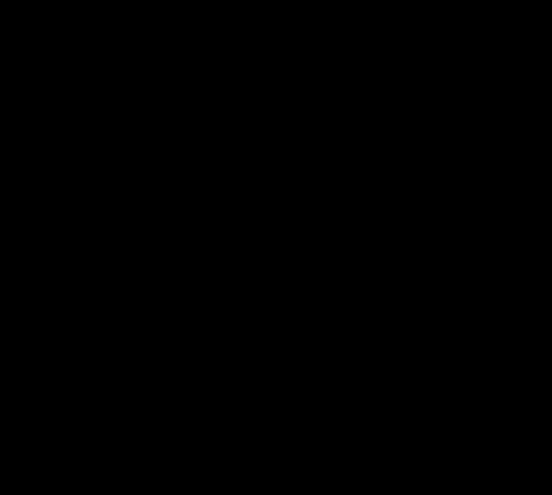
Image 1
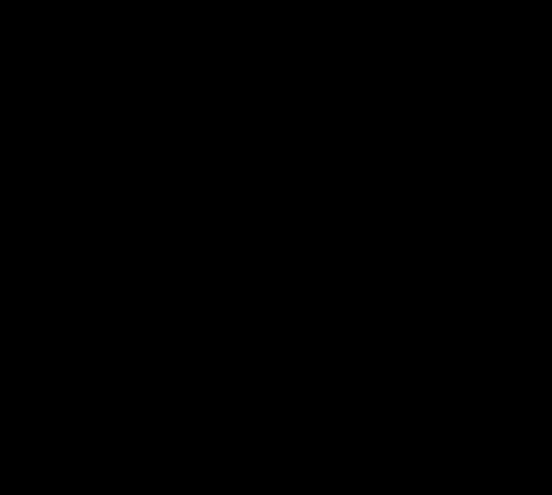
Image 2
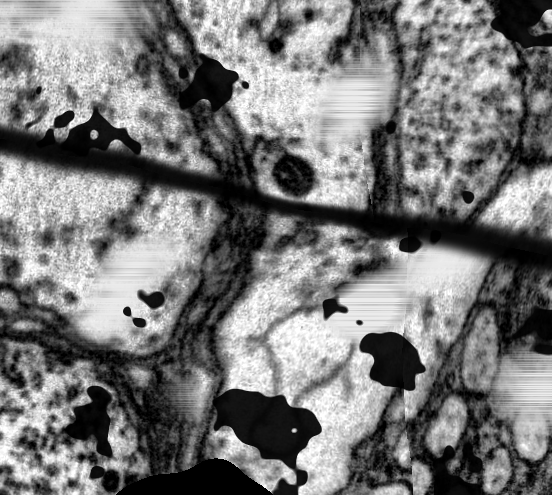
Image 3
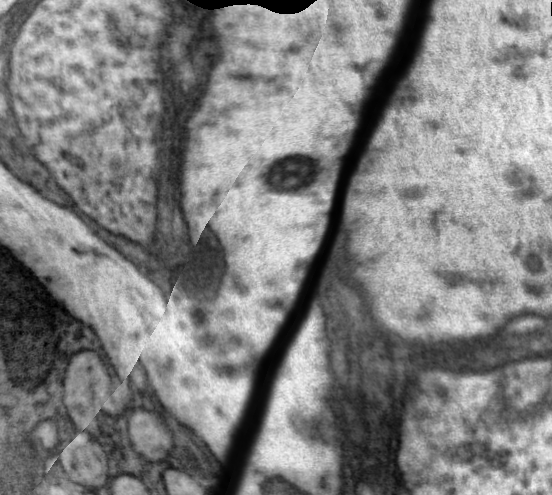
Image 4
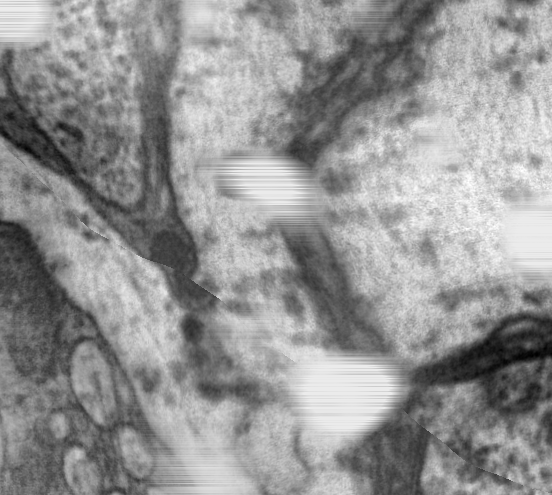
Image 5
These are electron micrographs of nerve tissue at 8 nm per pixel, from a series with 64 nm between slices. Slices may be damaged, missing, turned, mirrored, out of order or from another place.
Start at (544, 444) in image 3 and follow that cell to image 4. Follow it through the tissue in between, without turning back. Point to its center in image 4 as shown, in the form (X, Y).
(47, 430)

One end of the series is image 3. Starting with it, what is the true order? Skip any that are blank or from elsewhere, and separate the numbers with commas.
3, 5, 4

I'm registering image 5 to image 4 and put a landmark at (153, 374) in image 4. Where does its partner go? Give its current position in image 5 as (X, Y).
(140, 390)

